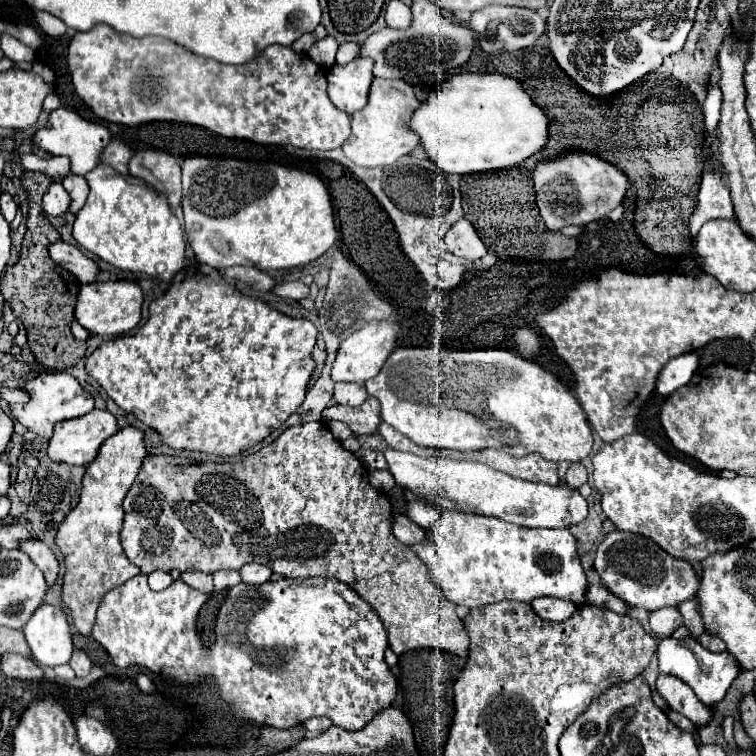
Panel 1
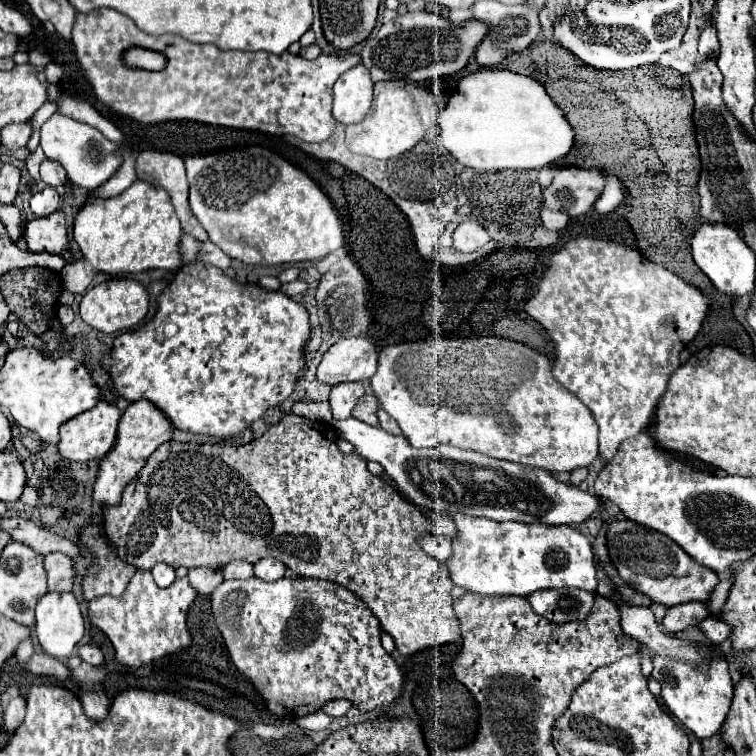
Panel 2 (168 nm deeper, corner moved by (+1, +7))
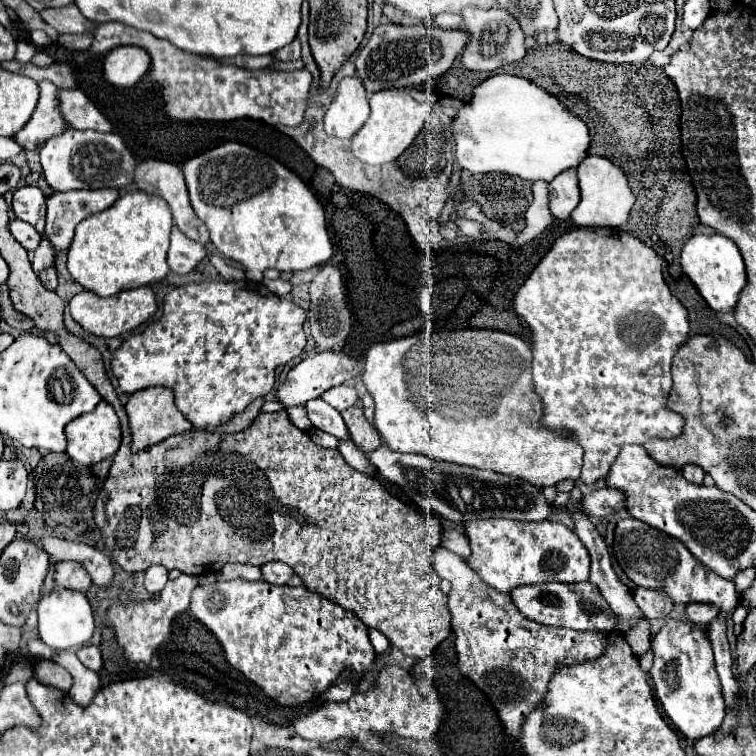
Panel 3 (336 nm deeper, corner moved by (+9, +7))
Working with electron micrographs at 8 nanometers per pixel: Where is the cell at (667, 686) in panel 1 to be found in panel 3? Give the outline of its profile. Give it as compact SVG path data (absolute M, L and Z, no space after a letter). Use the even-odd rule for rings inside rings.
M670 619L652 637L654 665L650 677L654 683L656 699L660 701L670 723L686 739L702 739L712 735L724 719L724 695L720 693L720 679L716 677L712 645L708 633L688 621Z

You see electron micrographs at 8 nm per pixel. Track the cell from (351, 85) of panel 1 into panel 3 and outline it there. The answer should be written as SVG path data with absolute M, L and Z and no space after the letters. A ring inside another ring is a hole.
M344 77L324 115L324 129L328 135L350 139L366 123L368 115L370 107L360 77Z

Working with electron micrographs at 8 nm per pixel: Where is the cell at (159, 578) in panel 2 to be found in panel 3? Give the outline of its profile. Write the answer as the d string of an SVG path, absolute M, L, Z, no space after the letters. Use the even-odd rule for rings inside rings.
M152 565L144 571L144 585L146 585L146 591L148 593L158 593L164 589L168 581L168 569L164 569L162 565Z

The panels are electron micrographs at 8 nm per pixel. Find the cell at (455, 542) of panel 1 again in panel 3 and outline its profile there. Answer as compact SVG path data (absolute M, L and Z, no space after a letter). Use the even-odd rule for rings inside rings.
M478 519L478 521L464 521L464 531L470 539L470 557L468 567L472 567L480 579L504 593L510 593L510 589L516 589L520 585L534 585L534 583L548 583L548 581L560 581L560 583L580 583L588 579L590 573L590 557L582 541L574 535L572 529L568 529L562 523L556 521L540 521L540 523L526 523L526 521L508 521L508 519Z

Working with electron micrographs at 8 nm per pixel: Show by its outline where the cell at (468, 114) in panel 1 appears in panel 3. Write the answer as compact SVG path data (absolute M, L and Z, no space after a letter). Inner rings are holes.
M492 75L480 81L472 95L474 97L468 103L460 105L450 123L450 131L456 141L456 159L462 169L468 169L470 173L502 171L526 181L552 181L558 173L580 165L580 161L588 155L586 151L590 147L590 135L586 123L574 117L556 97L536 87L528 79L516 75Z

